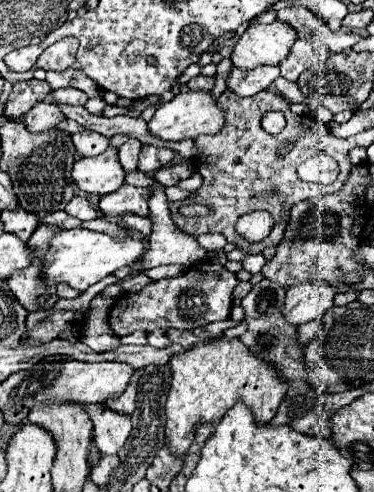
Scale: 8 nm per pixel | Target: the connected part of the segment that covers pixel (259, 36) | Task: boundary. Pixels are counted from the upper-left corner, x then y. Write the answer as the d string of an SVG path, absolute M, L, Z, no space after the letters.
M274 21L270 25L250 25L234 47L232 63L238 69L256 69L258 65L278 65L288 57L296 33L288 23Z

